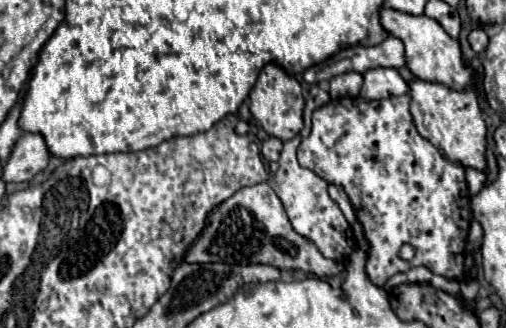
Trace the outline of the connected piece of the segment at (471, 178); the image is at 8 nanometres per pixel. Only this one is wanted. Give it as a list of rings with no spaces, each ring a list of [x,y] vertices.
[[[473,167],[467,169],[467,185],[469,185],[469,193],[471,195],[475,195],[475,193],[481,191],[481,187],[487,181],[487,173],[489,173],[487,169],[485,171],[479,171],[479,169],[473,169]]]

